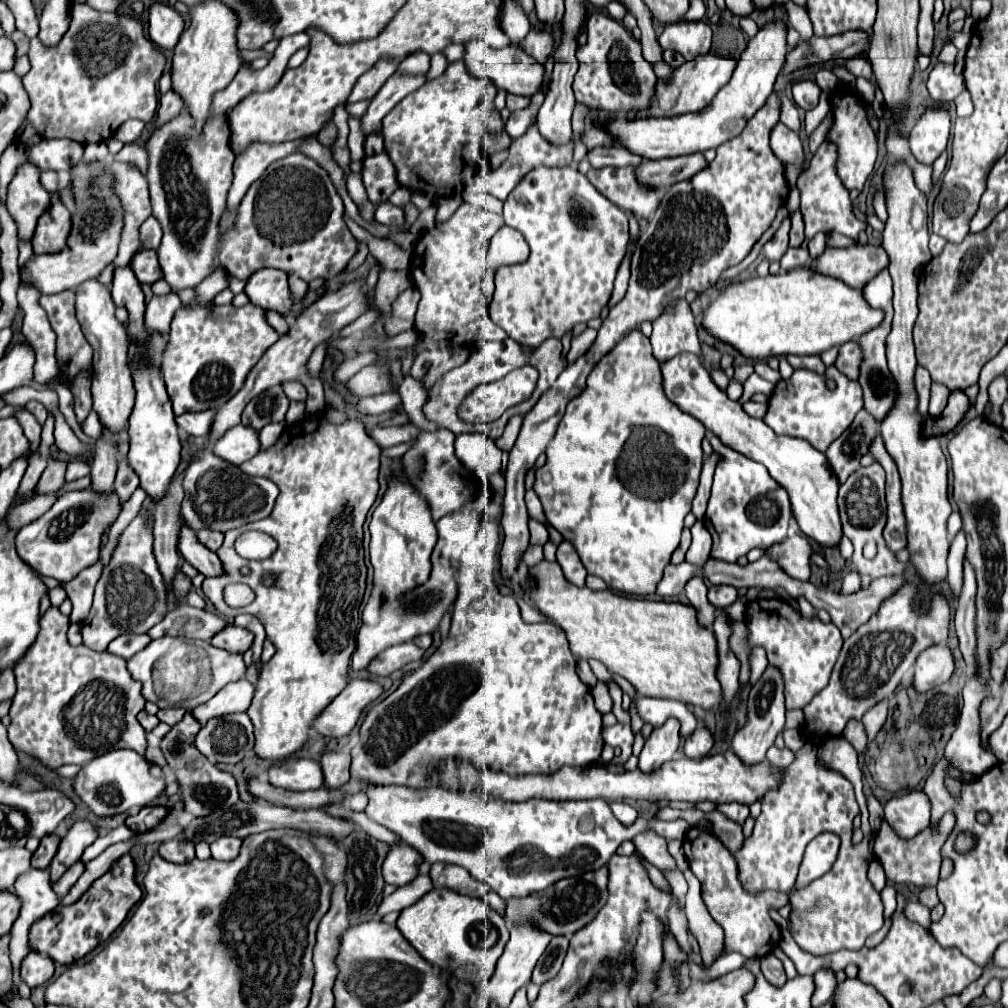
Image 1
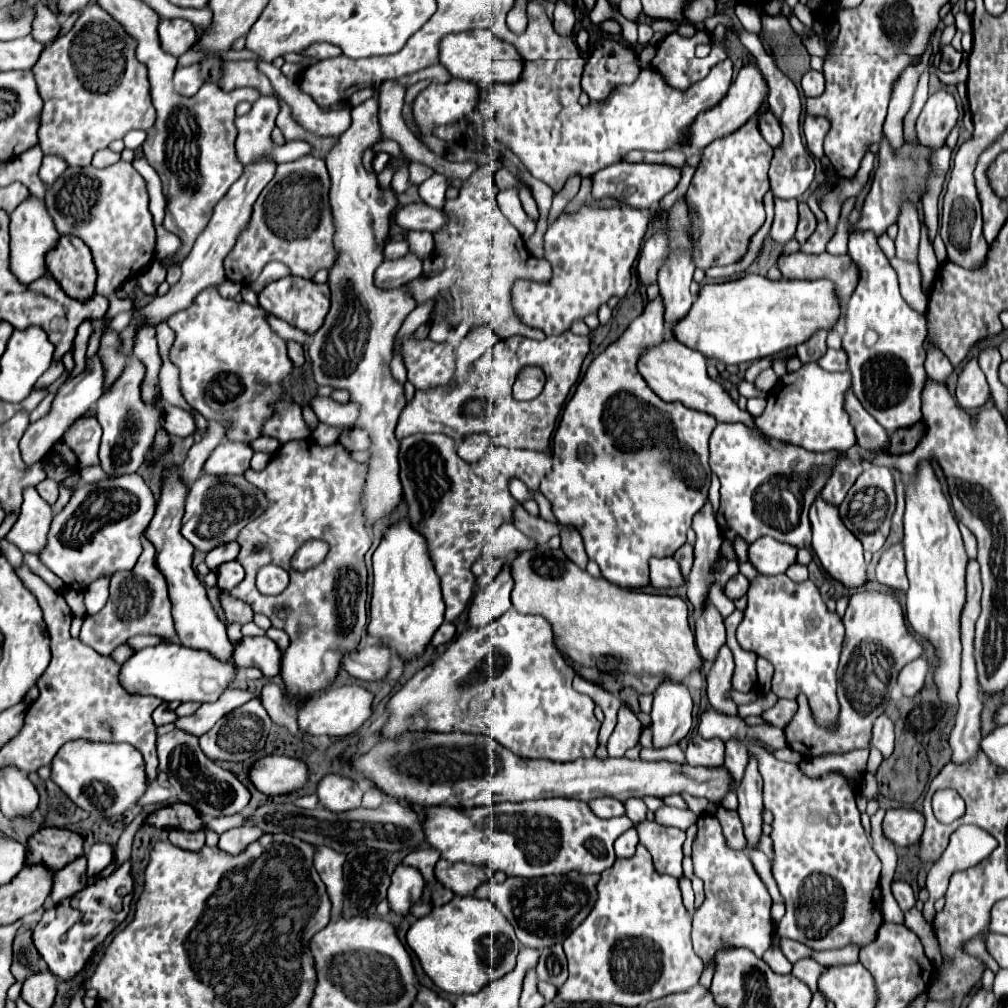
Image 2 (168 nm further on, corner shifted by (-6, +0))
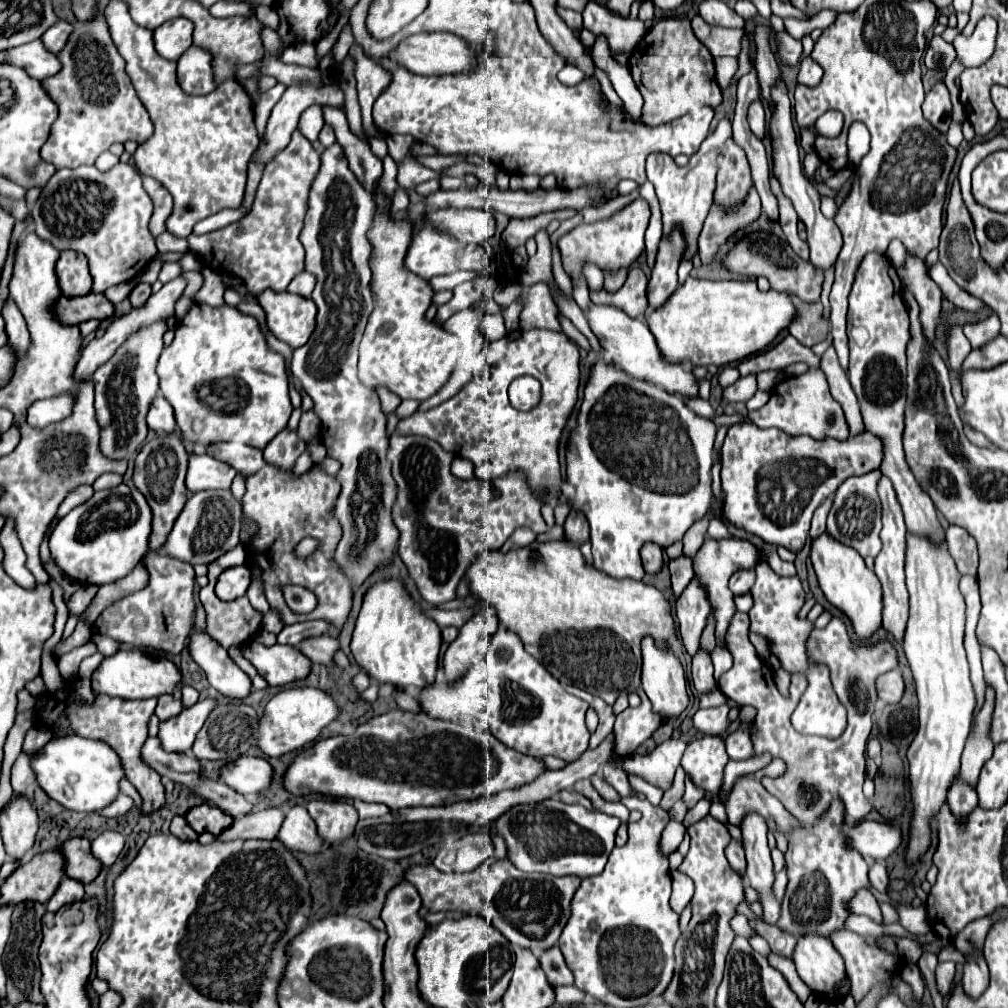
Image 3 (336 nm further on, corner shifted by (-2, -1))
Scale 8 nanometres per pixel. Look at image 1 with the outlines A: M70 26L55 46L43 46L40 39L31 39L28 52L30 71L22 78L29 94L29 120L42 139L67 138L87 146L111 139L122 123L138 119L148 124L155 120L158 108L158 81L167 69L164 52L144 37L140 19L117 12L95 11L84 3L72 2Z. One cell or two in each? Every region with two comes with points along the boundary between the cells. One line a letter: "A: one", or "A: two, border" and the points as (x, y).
A: one

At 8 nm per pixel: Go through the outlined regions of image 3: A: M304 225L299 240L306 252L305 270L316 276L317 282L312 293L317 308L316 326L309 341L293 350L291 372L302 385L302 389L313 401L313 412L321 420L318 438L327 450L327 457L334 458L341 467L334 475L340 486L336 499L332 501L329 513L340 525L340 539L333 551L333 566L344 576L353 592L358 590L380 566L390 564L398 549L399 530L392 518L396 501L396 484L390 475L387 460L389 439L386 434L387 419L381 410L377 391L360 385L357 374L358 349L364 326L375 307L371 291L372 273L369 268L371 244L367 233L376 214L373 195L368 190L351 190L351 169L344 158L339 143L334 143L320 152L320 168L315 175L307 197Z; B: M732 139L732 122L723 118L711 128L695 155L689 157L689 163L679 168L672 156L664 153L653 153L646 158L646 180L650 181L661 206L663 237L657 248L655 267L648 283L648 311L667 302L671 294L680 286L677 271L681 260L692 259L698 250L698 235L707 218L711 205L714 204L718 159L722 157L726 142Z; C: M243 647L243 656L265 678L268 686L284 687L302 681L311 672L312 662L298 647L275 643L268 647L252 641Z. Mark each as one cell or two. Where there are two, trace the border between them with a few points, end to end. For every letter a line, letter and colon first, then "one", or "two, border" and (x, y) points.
A: one
B: two, border (663, 235), (674, 226), (678, 226), (688, 241), (685, 257)
C: one

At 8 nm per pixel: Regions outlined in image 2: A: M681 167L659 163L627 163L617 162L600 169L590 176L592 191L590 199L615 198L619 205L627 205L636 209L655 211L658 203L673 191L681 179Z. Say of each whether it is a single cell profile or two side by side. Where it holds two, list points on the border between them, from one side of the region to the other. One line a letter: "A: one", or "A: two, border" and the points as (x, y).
A: one

